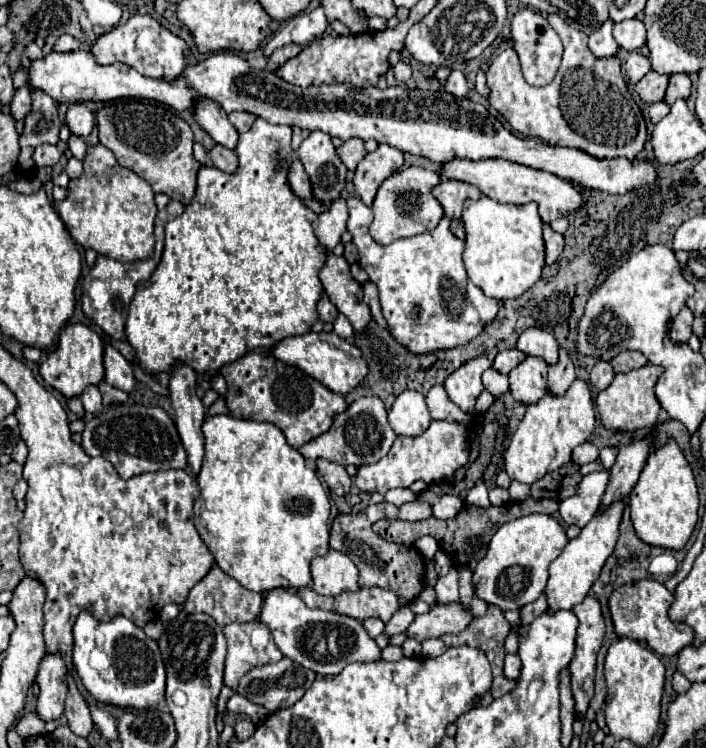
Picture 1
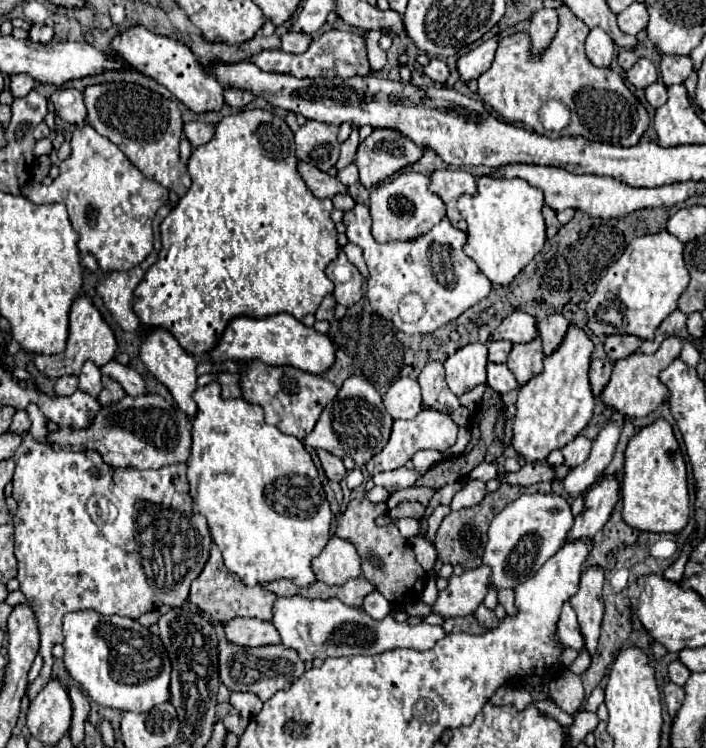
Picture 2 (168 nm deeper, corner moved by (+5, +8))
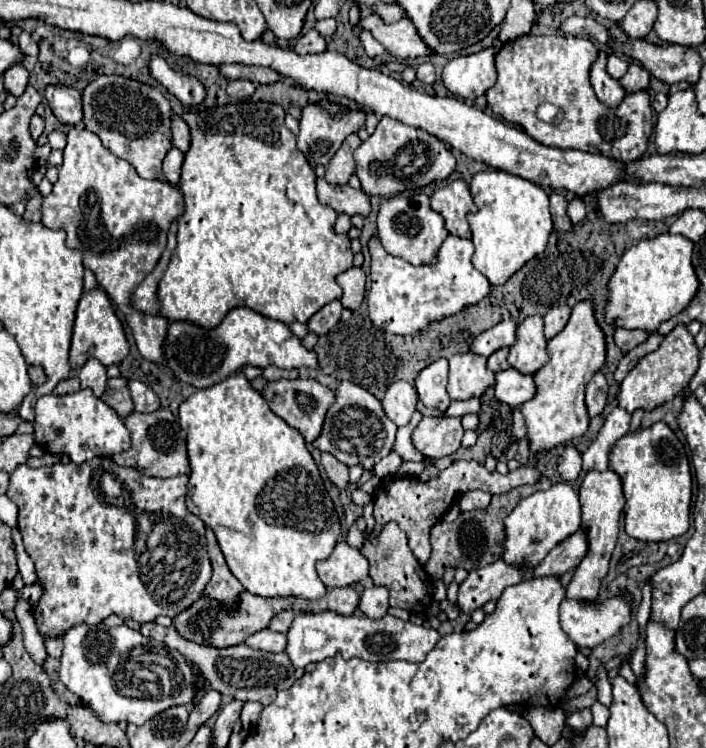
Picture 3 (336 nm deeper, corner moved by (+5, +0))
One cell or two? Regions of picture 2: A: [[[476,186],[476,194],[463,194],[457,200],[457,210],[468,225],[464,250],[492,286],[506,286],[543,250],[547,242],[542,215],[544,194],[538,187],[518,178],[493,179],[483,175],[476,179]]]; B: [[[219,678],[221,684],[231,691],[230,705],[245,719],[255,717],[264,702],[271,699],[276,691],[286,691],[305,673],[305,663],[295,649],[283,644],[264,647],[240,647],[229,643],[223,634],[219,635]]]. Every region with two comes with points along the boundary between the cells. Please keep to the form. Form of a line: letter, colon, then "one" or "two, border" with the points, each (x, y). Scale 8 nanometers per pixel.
A: one
B: two, border (231, 692), (253, 692), (263, 702)

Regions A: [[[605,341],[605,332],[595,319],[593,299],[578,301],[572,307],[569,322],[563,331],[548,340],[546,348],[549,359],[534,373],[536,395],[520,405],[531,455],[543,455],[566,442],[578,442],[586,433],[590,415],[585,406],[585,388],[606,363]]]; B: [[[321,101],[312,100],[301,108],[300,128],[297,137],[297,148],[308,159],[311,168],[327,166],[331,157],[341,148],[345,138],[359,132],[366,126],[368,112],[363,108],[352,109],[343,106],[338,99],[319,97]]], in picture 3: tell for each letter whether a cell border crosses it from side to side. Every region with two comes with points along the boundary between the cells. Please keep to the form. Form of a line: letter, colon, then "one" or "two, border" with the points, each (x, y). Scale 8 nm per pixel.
A: one
B: one

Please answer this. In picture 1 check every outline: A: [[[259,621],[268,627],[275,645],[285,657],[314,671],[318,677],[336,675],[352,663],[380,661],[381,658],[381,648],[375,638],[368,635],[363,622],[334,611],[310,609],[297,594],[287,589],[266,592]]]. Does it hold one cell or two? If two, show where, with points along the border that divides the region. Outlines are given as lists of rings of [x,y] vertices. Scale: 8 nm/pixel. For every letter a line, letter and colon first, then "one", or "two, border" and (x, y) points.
A: one

